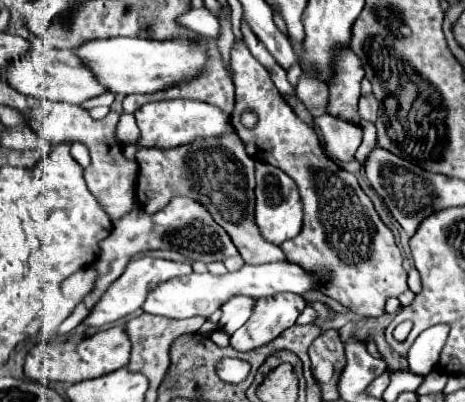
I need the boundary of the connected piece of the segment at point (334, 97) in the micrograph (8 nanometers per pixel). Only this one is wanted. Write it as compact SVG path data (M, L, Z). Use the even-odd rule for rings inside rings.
M341 47L341 51L335 51L335 75L329 89L329 115L339 117L343 121L351 121L359 125L361 117L357 113L357 101L361 97L361 81L365 77L365 71L353 51L347 51L347 47Z

